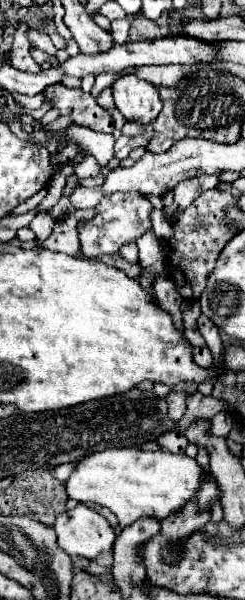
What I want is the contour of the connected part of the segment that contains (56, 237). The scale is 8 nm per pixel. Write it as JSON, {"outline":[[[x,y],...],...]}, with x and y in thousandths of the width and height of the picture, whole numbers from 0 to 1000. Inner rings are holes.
{"outline":[[[388,347],[314,350],[273,367],[233,370],[224,380],[216,380],[216,390],[176,403],[176,413],[306,427],[314,417],[322,417],[322,397],[314,397],[314,380],[306,377],[314,377],[322,367],[384,363],[388,357],[396,357]]]}

